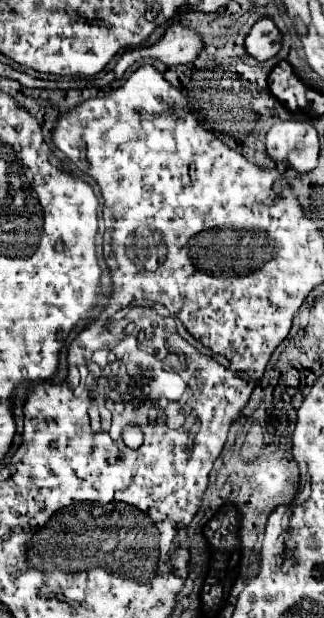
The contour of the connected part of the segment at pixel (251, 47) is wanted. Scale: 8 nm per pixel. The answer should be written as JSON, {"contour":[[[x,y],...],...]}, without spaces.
{"contour":[[[259,19],[247,39],[245,39],[245,51],[257,59],[257,61],[267,61],[271,59],[277,51],[281,49],[281,33],[275,27],[271,19]]]}

